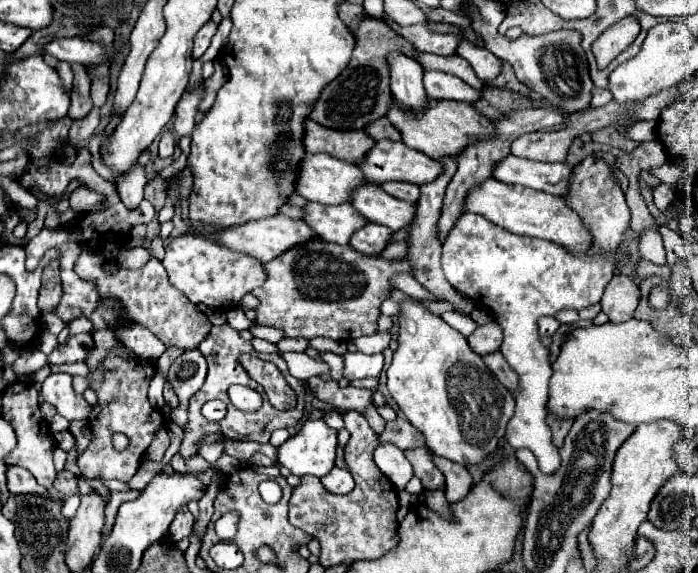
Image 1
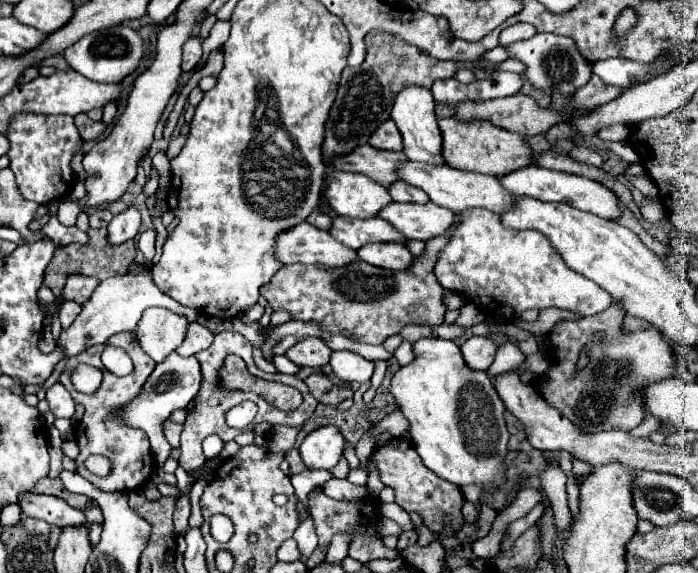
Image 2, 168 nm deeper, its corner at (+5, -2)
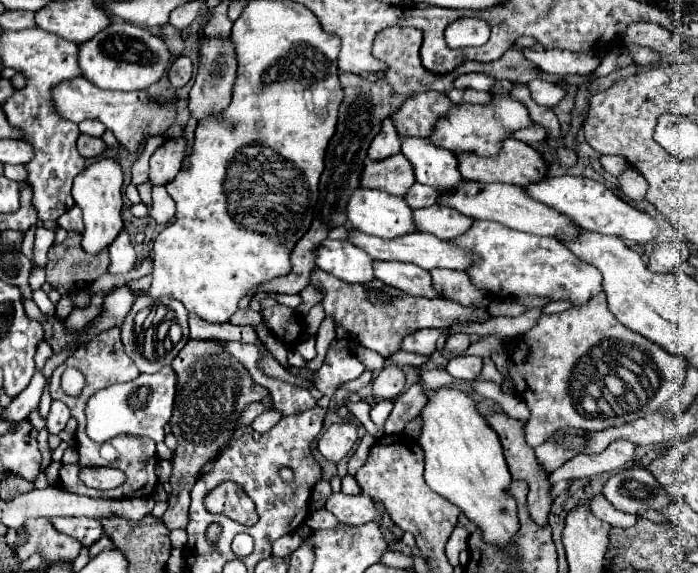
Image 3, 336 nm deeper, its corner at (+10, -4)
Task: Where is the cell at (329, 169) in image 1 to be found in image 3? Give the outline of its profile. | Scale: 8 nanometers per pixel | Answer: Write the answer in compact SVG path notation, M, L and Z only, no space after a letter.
M355 189L345 215L355 229L377 237L397 237L415 231L411 207L405 205L405 199L375 189Z

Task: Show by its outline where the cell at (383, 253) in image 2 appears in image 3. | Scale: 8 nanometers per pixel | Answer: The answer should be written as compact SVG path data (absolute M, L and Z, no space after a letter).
M373 261L375 275L385 281L387 285L393 285L409 295L423 295L423 297L439 297L435 289L431 287L431 275L429 271L401 263L401 261Z

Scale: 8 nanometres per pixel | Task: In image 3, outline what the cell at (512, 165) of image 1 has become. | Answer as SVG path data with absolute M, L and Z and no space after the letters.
M571 175L545 177L541 181L533 181L533 185L531 183L525 185L525 191L529 197L541 201L543 205L549 205L549 207L557 209L559 213L571 217L583 229L599 231L605 235L619 235L623 239L631 239L637 243L647 243L661 235L657 221L653 217L633 209L623 199L619 199L613 191L609 191L605 185L601 185L599 181L593 181L593 179L571 177Z

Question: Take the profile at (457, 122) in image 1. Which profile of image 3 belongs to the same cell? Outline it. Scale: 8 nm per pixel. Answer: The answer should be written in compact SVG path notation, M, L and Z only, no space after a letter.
M513 137L505 139L503 145L501 145L501 153L497 153L493 157L481 157L477 153L461 151L461 153L457 153L457 165L459 165L459 171L461 171L463 179L485 181L485 183L499 181L499 183L519 185L519 187L523 187L523 185L527 185L531 181L539 181L547 173L547 163L543 161L543 157L531 145L527 145L523 141L517 141Z

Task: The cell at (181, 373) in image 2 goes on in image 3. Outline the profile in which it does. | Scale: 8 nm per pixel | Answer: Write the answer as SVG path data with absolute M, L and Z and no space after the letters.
M165 365L153 375L141 373L135 381L117 383L97 391L87 401L87 435L93 441L107 441L121 433L149 437L155 443L161 443L165 437L165 425L171 419L177 393L177 373Z

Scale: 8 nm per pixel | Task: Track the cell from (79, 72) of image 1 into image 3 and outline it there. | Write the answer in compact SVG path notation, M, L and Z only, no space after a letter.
M81 133L77 139L77 149L83 157L97 157L105 151L105 143L101 137L91 137L91 135Z

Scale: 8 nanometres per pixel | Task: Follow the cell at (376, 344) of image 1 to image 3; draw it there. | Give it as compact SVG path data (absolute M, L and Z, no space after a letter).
M421 329L421 331L409 333L401 341L401 349L417 353L417 355L431 355L435 351L437 339L447 335L449 335L449 329Z

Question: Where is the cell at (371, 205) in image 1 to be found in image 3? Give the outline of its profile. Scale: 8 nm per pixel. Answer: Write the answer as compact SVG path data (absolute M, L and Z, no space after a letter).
M431 205L431 207L423 207L423 209L415 209L413 223L421 233L431 233L445 241L445 239L453 239L453 237L465 233L465 229L469 229L469 225L473 221L471 221L471 217L465 217L463 213L459 213L455 209Z

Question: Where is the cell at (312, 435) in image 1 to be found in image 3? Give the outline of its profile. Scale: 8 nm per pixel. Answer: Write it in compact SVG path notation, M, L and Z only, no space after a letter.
M341 421L331 425L319 439L317 439L317 451L333 463L339 463L355 445L357 441L357 427L353 423Z

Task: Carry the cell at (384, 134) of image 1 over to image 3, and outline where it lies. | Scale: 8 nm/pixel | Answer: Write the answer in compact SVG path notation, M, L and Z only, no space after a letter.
M385 119L381 125L381 131L371 141L367 155L371 159L385 159L389 155L395 155L399 149L401 149L401 143L399 143L399 135L395 131L395 125L391 119Z

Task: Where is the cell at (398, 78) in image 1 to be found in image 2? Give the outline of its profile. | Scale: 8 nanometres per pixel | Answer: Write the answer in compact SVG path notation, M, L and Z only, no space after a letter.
M404 87L392 107L392 119L398 125L402 139L404 139L404 153L410 161L430 163L430 165L444 165L442 159L442 133L438 129L438 119L434 115L434 97L424 87Z

